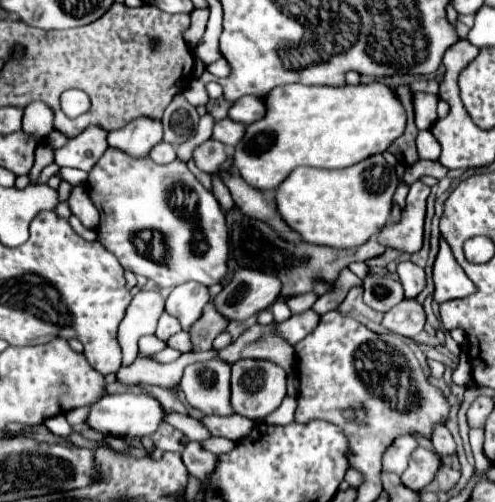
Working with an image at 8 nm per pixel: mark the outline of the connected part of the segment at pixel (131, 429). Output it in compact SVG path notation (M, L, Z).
M125 392L125 394L103 396L97 404L93 404L91 414L87 418L87 424L89 424L89 428L93 428L101 434L107 434L107 436L113 434L113 436L141 438L141 436L151 436L159 428L163 418L165 418L165 410L155 396Z

